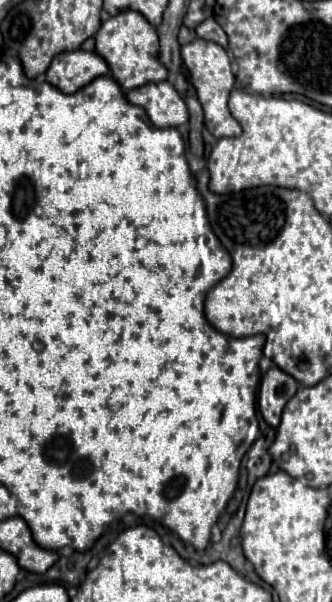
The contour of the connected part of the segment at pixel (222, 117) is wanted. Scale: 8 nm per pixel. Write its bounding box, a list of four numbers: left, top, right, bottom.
[181,40,241,138]

